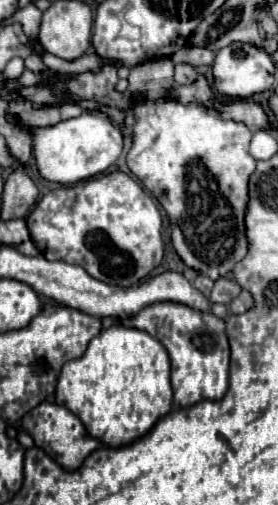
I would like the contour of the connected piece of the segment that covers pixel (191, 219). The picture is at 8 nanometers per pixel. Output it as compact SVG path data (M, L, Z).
M171 58L143 62L131 70L129 90L137 94L143 104L135 108L137 124L133 128L133 146L127 154L127 166L167 210L171 220L171 244L185 266L217 280L231 272L249 250L245 214L249 206L249 178L255 172L257 160L251 158L247 150L253 132L243 124L215 116L209 108L199 108L197 104L183 106L175 104L175 100L167 100L167 92L173 84Z

